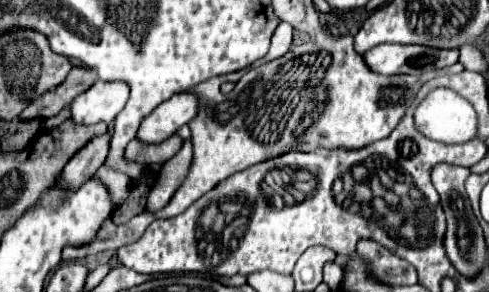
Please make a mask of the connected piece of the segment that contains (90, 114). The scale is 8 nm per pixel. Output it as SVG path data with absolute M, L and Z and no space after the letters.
M96 81L88 91L84 91L70 105L70 119L78 125L112 123L114 117L124 109L128 101L128 85L114 81Z

